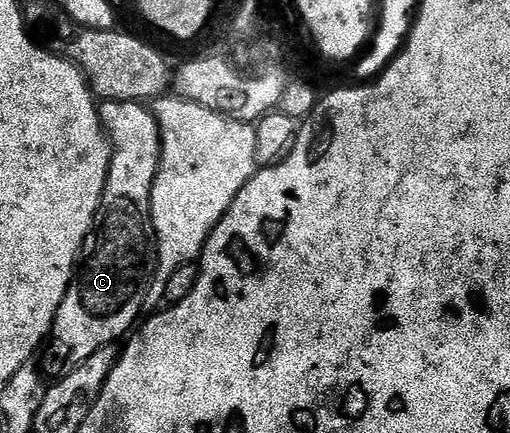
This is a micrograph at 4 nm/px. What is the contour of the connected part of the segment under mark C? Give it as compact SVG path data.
M105 99L99 104L98 110L100 112L100 123L104 126L104 134L107 135L108 142L112 148L112 160L110 161L110 169L108 170L108 180L102 193L102 201L96 211L96 221L92 225L92 232L86 237L84 248L81 249L80 258L76 264L76 274L73 275L72 284L68 286L66 297L58 309L56 320L52 322L52 334L50 336L50 347L52 343L52 351L45 350L43 352L43 355L45 354L44 367L42 366L43 374L48 377L53 375L51 378L56 381L70 374L78 365L82 365L82 361L86 361L86 357L90 357L93 353L98 353L98 349L113 346L117 341L123 340L137 326L138 320L141 318L140 310L145 310L146 307L148 285L152 282L154 274L153 268L150 266L156 250L156 230L152 224L152 186L156 180L156 175L160 171L160 126L158 125L156 116L152 114L151 110L143 102L135 99L131 99L130 101Z

